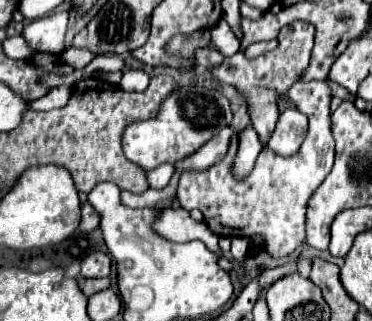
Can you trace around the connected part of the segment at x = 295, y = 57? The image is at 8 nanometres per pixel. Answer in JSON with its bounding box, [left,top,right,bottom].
[213,21,313,145]

